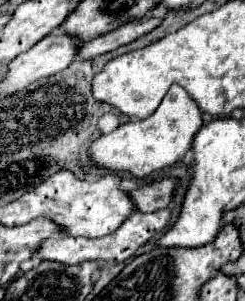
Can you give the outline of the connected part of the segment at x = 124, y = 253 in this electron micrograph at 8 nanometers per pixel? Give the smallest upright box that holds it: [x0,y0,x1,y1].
[39,209,171,265]

